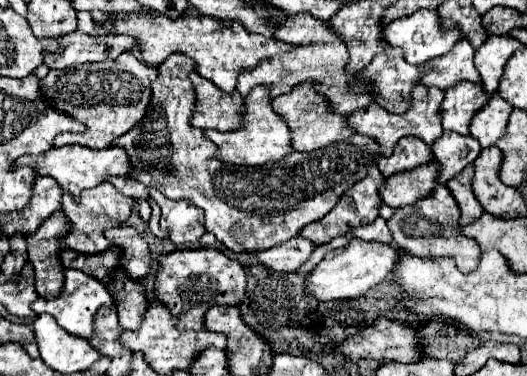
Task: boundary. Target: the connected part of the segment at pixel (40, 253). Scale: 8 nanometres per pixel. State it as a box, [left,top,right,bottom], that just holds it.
[27,212,69,298]

